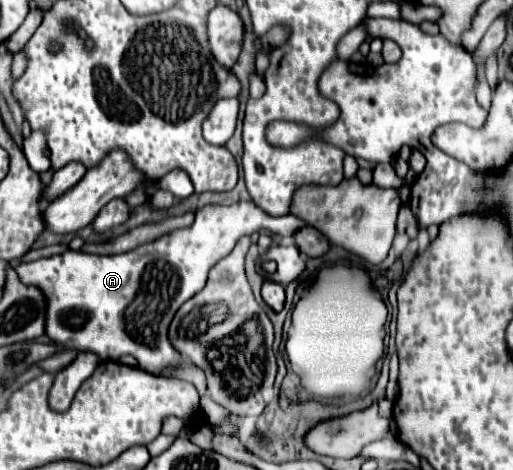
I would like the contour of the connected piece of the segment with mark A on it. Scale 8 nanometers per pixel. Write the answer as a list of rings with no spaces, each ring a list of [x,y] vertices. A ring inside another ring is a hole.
[[[238,202],[234,206],[204,206],[196,210],[196,218],[192,226],[168,232],[150,244],[140,244],[134,252],[112,254],[112,256],[96,256],[76,250],[66,250],[64,254],[40,258],[34,262],[18,264],[16,272],[22,284],[34,284],[46,292],[46,336],[64,346],[76,350],[90,350],[98,354],[102,360],[118,360],[124,354],[130,354],[138,360],[140,368],[160,376],[162,370],[184,362],[184,358],[174,350],[168,340],[168,326],[176,314],[176,310],[198,294],[208,278],[208,270],[236,246],[242,234],[252,234],[256,230],[270,230],[272,234],[280,234],[282,238],[292,238],[296,230],[306,226],[302,220],[286,220],[272,218],[262,212],[252,202]]]

